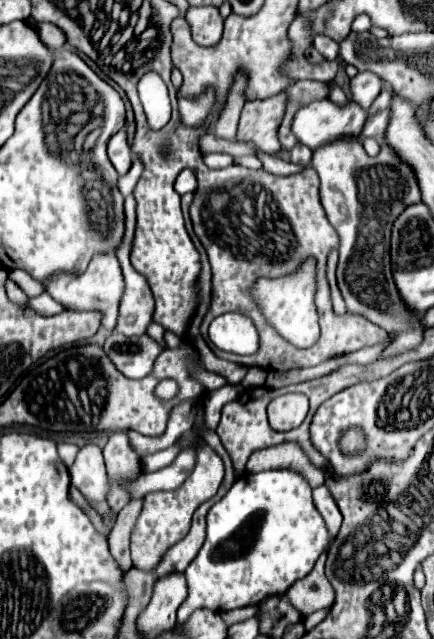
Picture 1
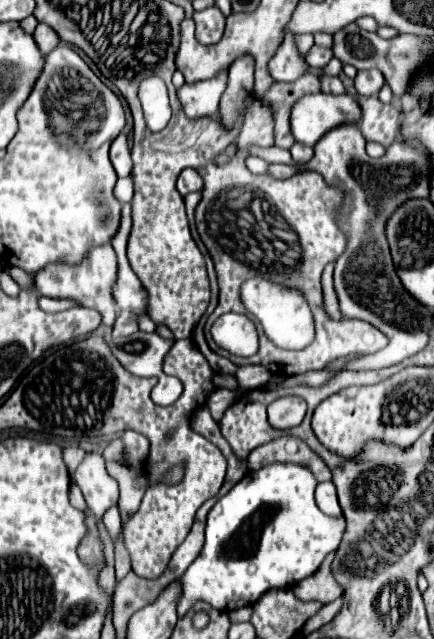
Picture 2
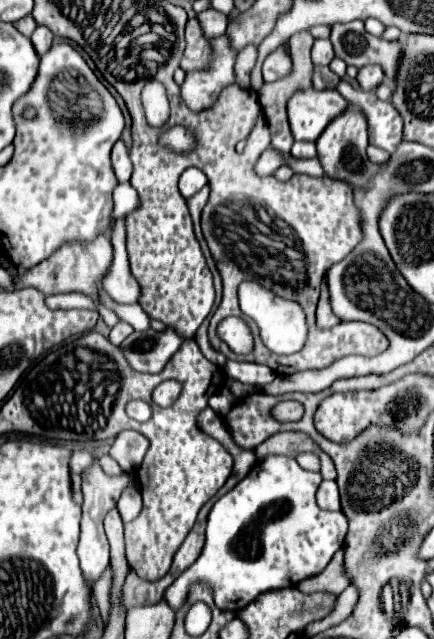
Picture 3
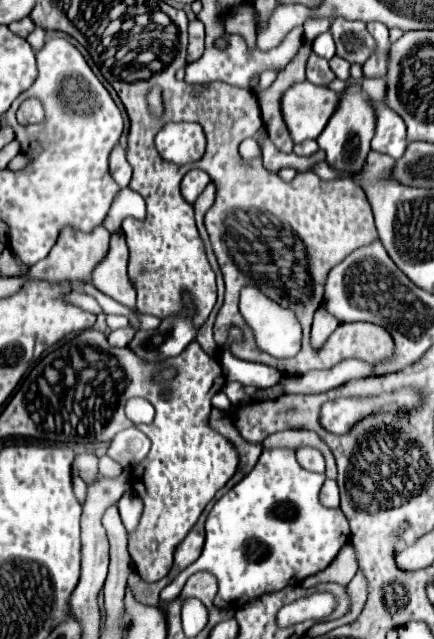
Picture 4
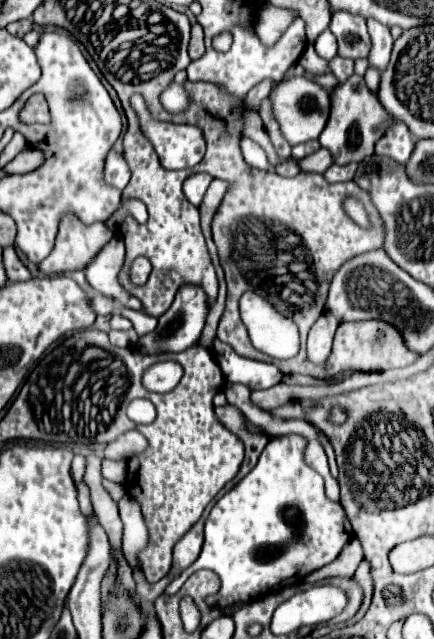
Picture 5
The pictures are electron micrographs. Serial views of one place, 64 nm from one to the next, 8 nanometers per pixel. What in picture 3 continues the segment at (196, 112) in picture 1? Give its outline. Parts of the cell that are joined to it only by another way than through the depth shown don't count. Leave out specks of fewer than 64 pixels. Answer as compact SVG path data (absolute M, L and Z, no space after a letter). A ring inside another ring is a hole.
M220 36L210 42L214 48L212 64L204 72L190 72L180 86L180 96L184 104L192 112L202 112L210 108L222 88L230 86L234 82L234 60L236 52L230 48L230 42L226 36Z

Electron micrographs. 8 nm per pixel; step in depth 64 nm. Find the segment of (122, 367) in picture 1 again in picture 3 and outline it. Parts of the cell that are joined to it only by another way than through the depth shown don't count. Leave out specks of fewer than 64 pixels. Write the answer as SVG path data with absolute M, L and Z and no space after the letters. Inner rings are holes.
M168 328L166 332L132 332L118 348L136 372L160 374L180 344L182 338L172 328Z

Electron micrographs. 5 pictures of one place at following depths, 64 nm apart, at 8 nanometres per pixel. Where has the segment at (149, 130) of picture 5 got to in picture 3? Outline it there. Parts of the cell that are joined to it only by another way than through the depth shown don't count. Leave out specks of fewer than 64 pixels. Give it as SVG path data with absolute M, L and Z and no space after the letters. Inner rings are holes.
M174 126L168 132L164 132L160 142L164 146L172 148L174 152L186 152L186 150L194 148L194 136L186 128L182 128L182 126Z

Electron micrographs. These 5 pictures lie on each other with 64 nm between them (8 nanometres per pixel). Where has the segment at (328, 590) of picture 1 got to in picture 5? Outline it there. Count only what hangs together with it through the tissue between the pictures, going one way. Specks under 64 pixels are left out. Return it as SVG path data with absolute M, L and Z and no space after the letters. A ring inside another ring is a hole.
M352 538L342 548L340 556L332 564L328 564L328 566L312 572L310 576L306 576L306 582L314 584L314 582L320 582L320 580L326 580L326 578L334 578L334 576L350 578L350 576L354 576L354 572L356 572L360 562L362 562L362 546L360 546L360 542L356 538Z

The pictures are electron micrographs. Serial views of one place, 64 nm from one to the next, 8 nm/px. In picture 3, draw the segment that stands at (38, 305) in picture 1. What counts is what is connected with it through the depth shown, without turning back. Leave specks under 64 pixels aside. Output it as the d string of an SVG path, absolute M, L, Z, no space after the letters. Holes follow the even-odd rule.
M54 294L54 296L46 296L44 302L50 310L70 310L70 308L94 310L92 300L88 300L88 296L84 294Z

